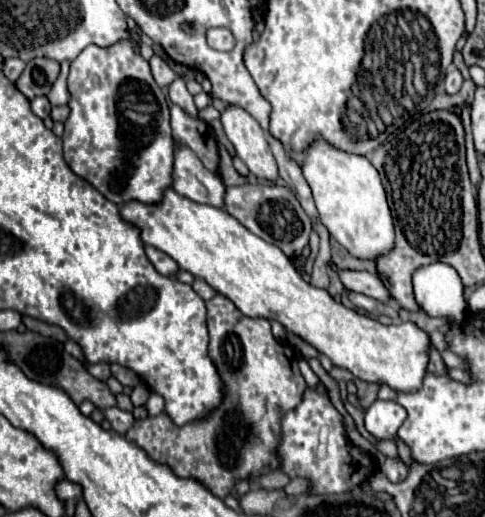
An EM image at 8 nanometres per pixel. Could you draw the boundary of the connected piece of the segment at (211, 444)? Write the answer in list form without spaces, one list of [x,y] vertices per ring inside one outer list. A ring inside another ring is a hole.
[[[215,294],[207,302],[207,326],[209,326],[209,358],[217,366],[217,374],[223,384],[221,404],[203,418],[183,426],[177,426],[165,412],[149,416],[145,420],[135,420],[133,428],[125,434],[125,438],[143,448],[153,460],[171,466],[177,476],[199,478],[215,496],[225,498],[227,494],[233,492],[235,482],[239,478],[251,482],[253,478],[265,476],[281,468],[281,456],[277,454],[277,446],[281,442],[281,418],[301,404],[307,386],[297,366],[299,358],[295,348],[277,342],[273,338],[269,320],[247,318],[235,308],[231,300],[227,300],[221,294]]]

